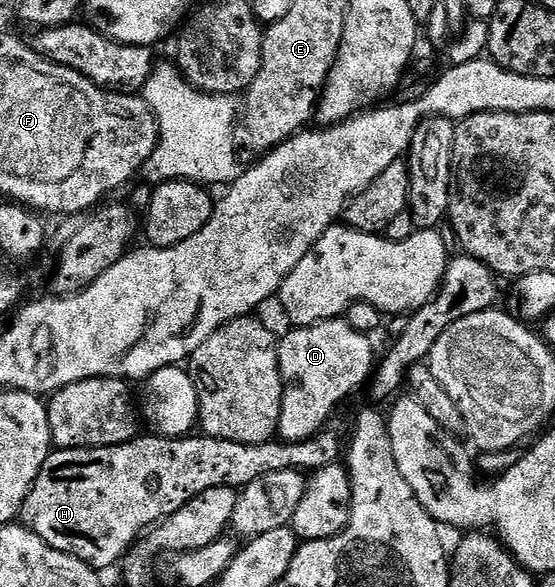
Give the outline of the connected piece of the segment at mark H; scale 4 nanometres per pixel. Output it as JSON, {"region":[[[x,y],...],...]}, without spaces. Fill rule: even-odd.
{"region":[[[322,430],[302,443],[288,443],[284,442],[282,439],[275,438],[266,444],[242,444],[241,442],[218,440],[206,434],[198,434],[199,436],[195,436],[196,434],[188,434],[178,439],[171,439],[168,436],[162,436],[160,434],[150,434],[151,436],[140,434],[127,444],[118,444],[117,446],[109,446],[108,448],[61,448],[52,451],[45,462],[45,466],[41,466],[41,470],[37,474],[37,478],[33,482],[33,486],[29,490],[29,494],[23,503],[21,520],[26,527],[30,528],[32,532],[37,533],[53,550],[61,550],[65,554],[69,554],[73,558],[85,562],[90,568],[96,570],[111,568],[114,564],[116,567],[116,565],[122,561],[123,557],[131,551],[131,545],[140,539],[141,533],[144,530],[158,525],[164,518],[171,516],[177,510],[181,510],[181,506],[188,504],[194,496],[205,494],[205,490],[221,487],[242,490],[245,486],[249,486],[249,482],[257,482],[257,478],[265,478],[265,474],[273,474],[277,470],[289,470],[293,468],[310,474],[330,464],[340,463],[341,457],[345,452],[344,437],[341,438],[337,433],[329,431],[330,430]]]}

